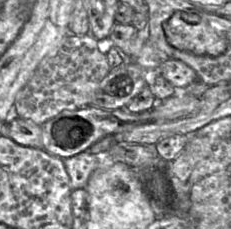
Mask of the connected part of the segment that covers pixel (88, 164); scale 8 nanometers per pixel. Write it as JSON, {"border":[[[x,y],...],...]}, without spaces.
{"border":[[[86,151],[63,159],[70,177],[71,188],[73,190],[85,189],[92,173],[98,168],[108,168],[111,161],[107,152],[92,154]]]}

